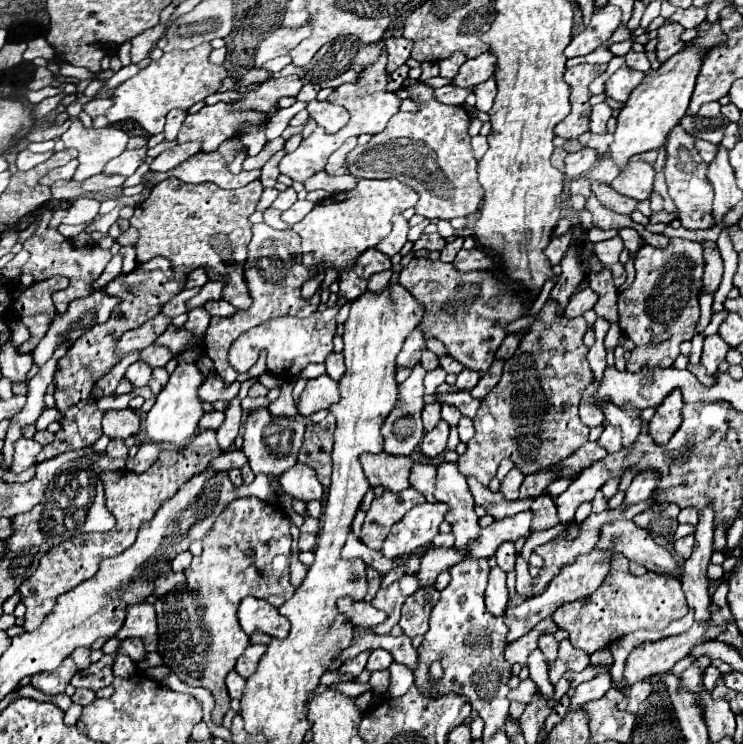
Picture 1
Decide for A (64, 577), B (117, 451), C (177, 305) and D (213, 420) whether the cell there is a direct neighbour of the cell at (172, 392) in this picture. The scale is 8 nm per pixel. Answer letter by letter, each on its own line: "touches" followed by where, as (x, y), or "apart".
A: touches (183, 445)
B: apart
C: apart
D: touches (199, 421)

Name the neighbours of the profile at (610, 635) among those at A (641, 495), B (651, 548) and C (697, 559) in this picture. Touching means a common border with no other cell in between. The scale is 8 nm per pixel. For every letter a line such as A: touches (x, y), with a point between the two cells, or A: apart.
A: apart
B: touches (662, 573)
C: touches (683, 592)

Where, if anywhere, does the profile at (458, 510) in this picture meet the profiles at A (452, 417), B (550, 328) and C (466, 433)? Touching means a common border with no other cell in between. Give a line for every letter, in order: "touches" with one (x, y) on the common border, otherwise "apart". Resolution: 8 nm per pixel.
A: apart
B: touches (460, 471)
C: apart

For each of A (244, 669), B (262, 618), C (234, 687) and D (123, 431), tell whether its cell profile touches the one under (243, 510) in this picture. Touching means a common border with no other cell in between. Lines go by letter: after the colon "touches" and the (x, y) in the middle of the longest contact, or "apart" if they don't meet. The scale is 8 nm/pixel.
A: touches (240, 656)
B: touches (239, 605)
C: touches (226, 684)
D: apart

